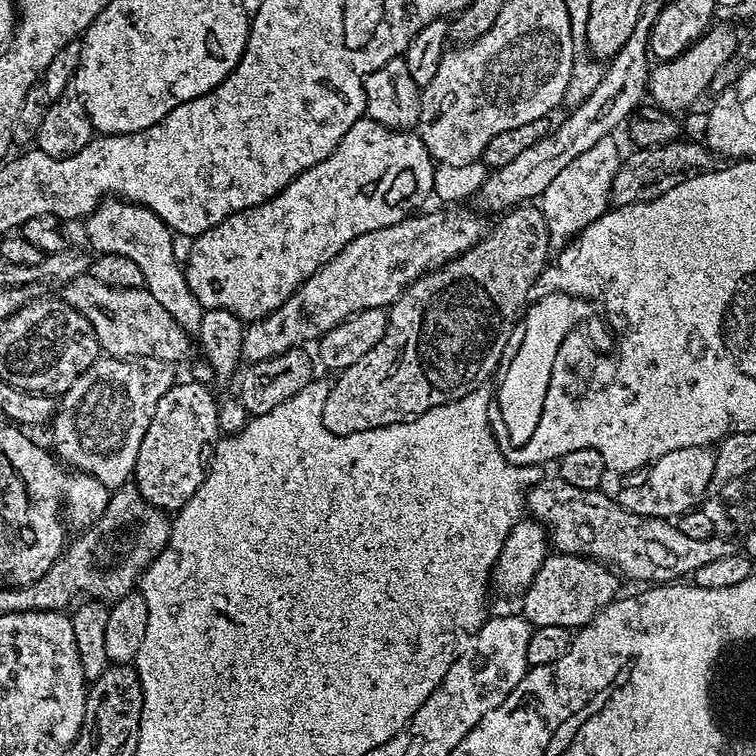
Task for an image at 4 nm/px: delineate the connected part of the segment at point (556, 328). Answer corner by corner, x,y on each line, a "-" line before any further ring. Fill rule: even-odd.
562,292
545,293
541,295
540,299
536,299
525,309
524,322
520,330
520,344
511,358
504,376
500,382
498,382
496,388
496,410
498,418
500,418
501,427
504,433
510,436
510,439
514,441
514,444
522,444
524,438
530,438
536,424
538,424
538,418
542,412
542,406
544,398
546,398
546,390
548,390
548,382
550,374
552,372
553,360
556,357
556,352
560,348
560,344
567,336
571,335
578,324
588,319
590,316
589,306
580,298
576,298
570,294
564,294

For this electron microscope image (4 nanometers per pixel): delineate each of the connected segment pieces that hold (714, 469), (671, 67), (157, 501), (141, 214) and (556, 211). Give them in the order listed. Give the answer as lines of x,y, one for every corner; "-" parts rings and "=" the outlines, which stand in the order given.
711,436
704,438
702,442
696,442
694,446
682,446
682,450
670,450
670,454
662,454
662,458
650,462
648,467
640,473
637,487
627,489
626,503
628,507
644,515
665,518
676,516
682,510
699,507
702,504
701,501
709,494
714,478
717,477
720,455
724,452
724,445
725,441
720,436
=
710,27
680,56
657,63
649,71
646,92
650,98
652,95
651,103
671,114
680,114
683,108
691,109
711,89
714,74
718,74
718,66
722,66
722,62
735,55
737,45
738,36
736,38
730,29
=
181,386
162,398
162,406
158,406
158,414
154,418
154,426
146,433
146,442
142,442
138,462
130,474
129,486
133,487
141,503
153,512
169,518
175,518
184,513
190,502
206,486
206,478
212,473
212,455
218,439
218,421
214,410
210,410
210,402
206,398
203,387
=
108,198
101,201
99,207
85,219
84,224
86,238
95,253
129,258
130,262
137,264
141,268
145,288
170,312
173,323
182,332
184,330
192,336
199,333
206,312
194,299
185,280
183,267
174,256
174,234
161,219
140,204
=
611,135
595,143
590,150
583,151
574,162
567,163
555,179
551,180
544,193
539,196
538,207
544,215
544,229
548,232
548,247
564,248
579,237
590,222
607,212
610,207
608,194
614,180
614,174
620,169
622,151

